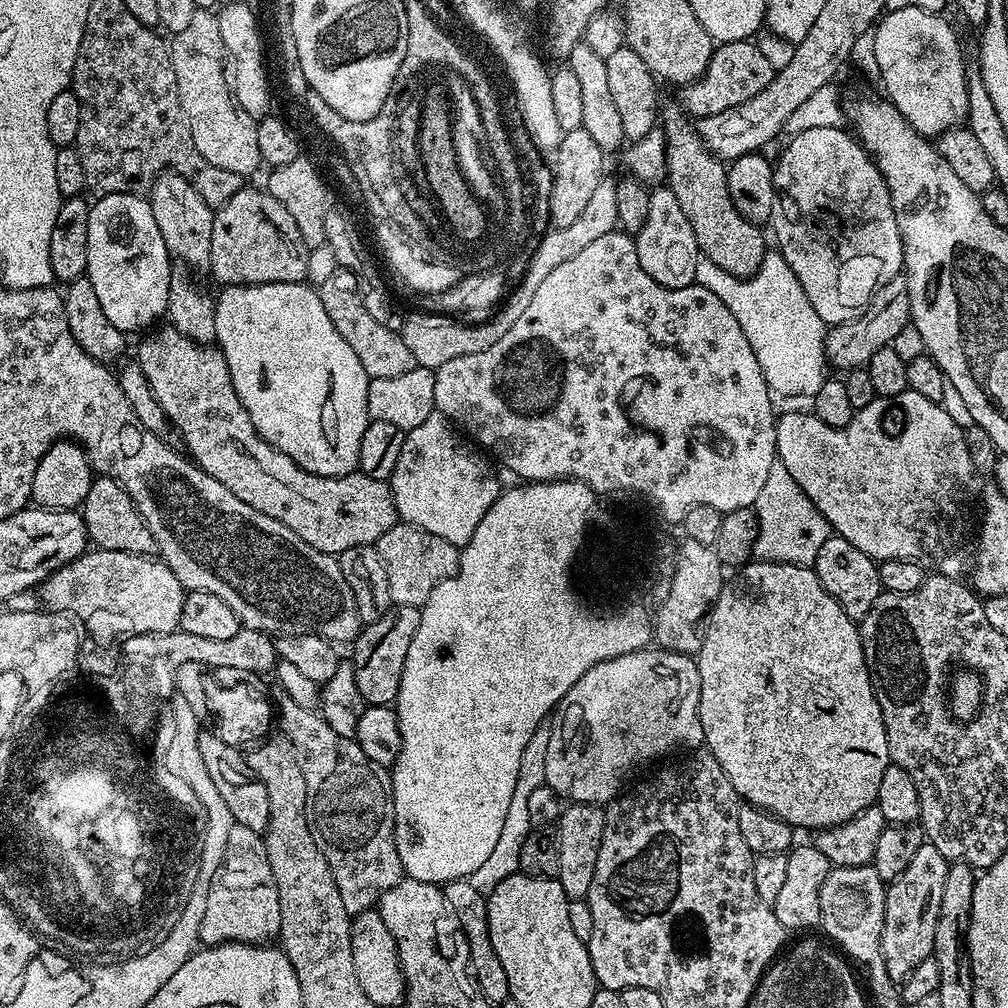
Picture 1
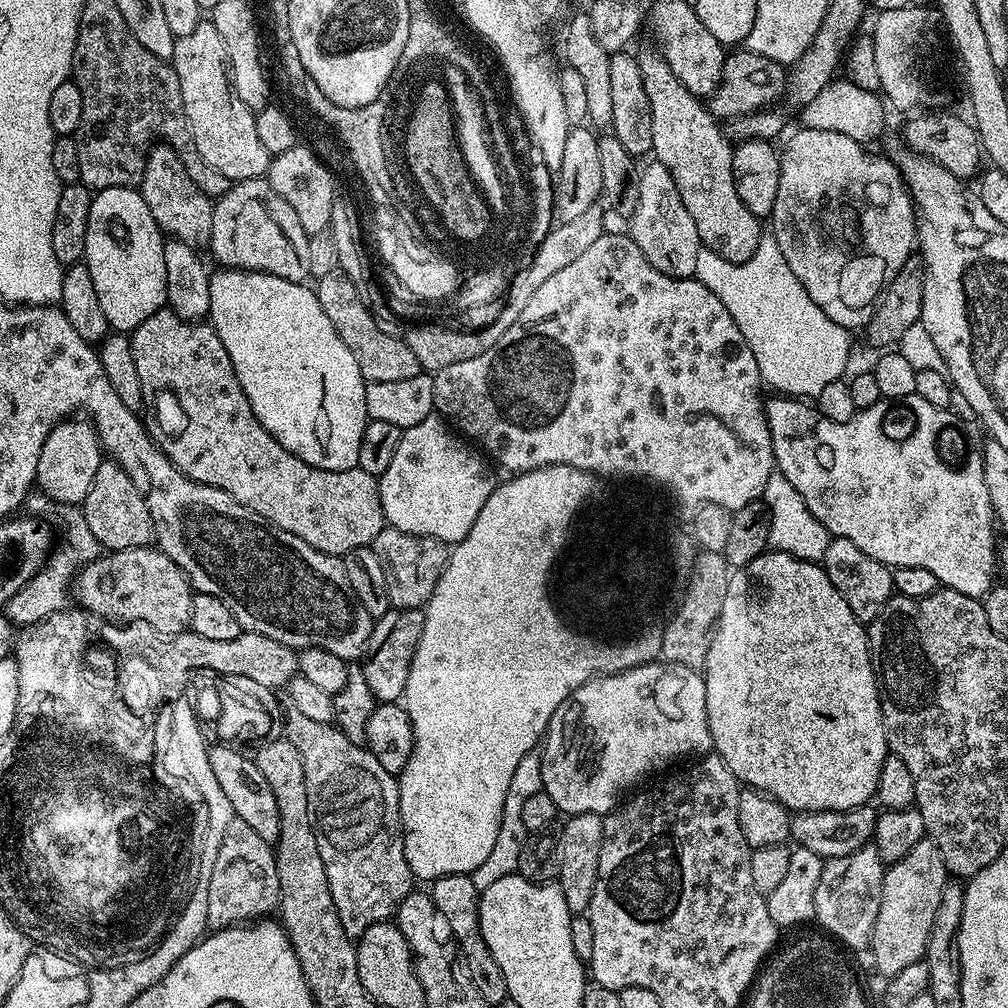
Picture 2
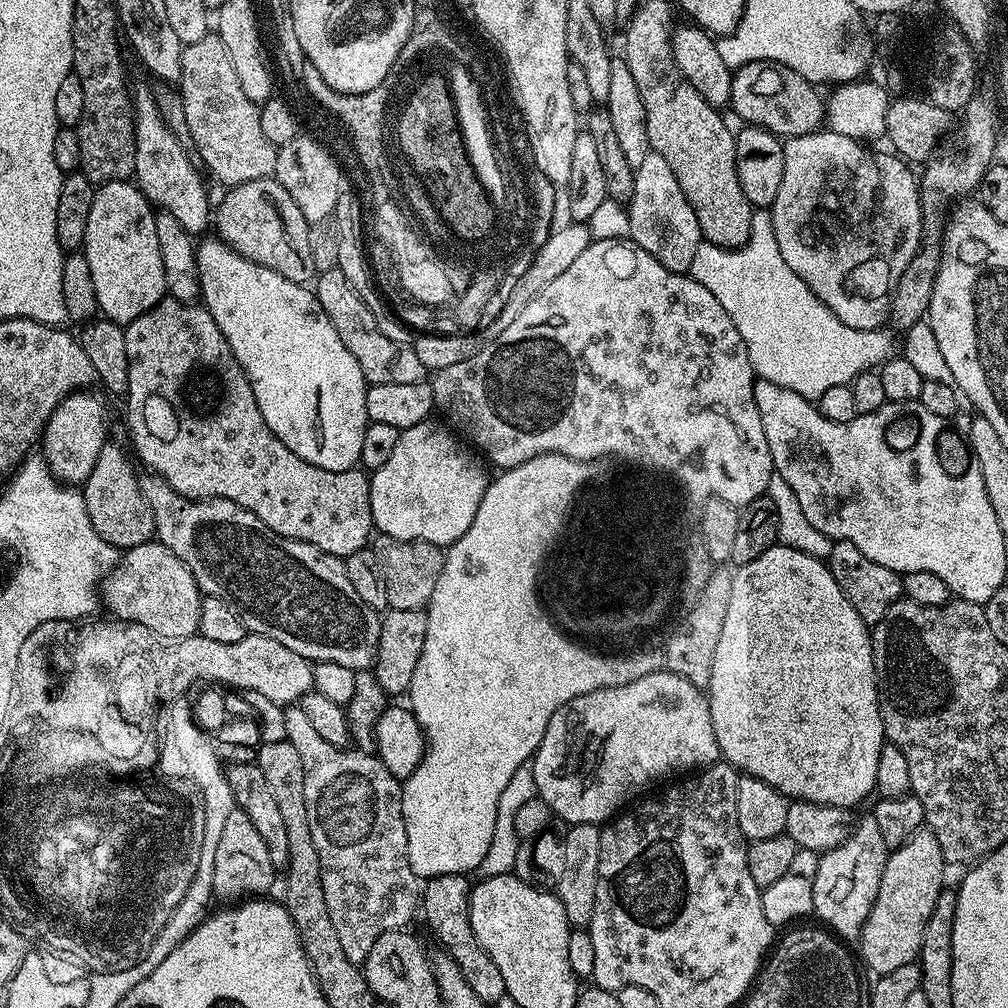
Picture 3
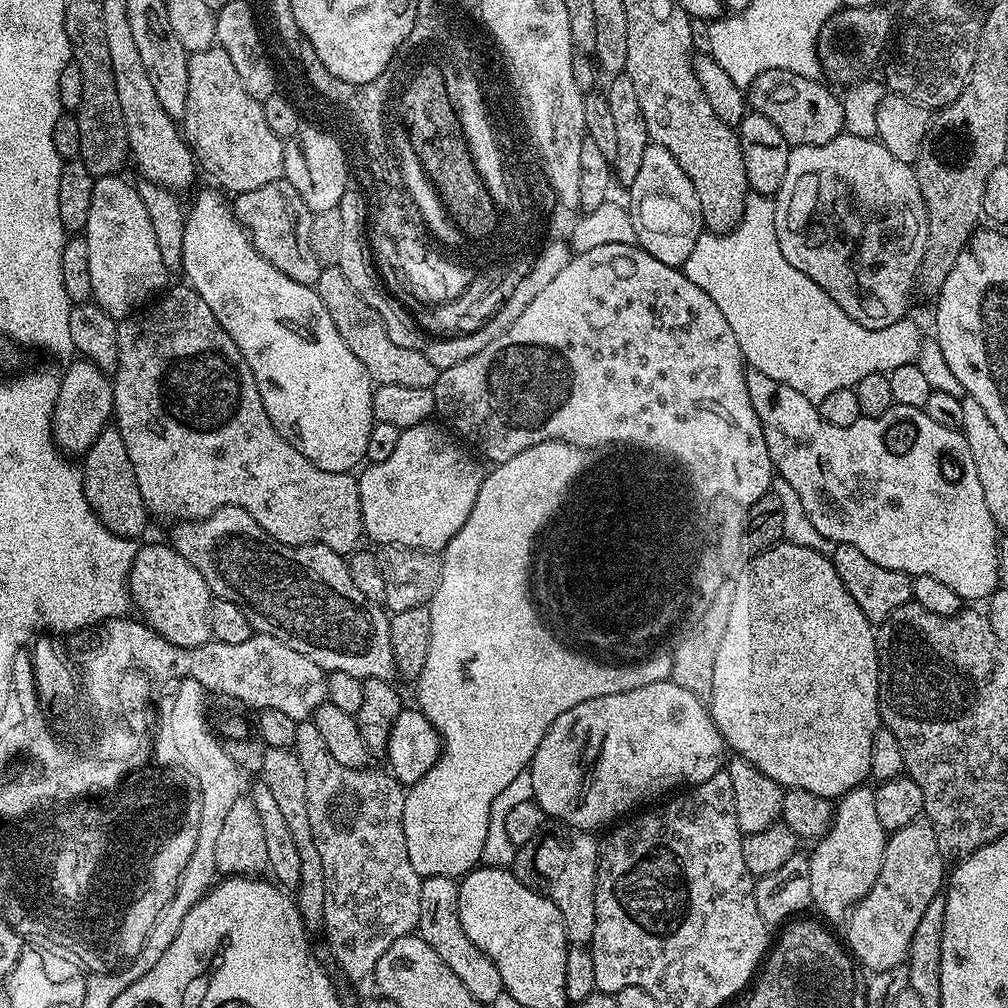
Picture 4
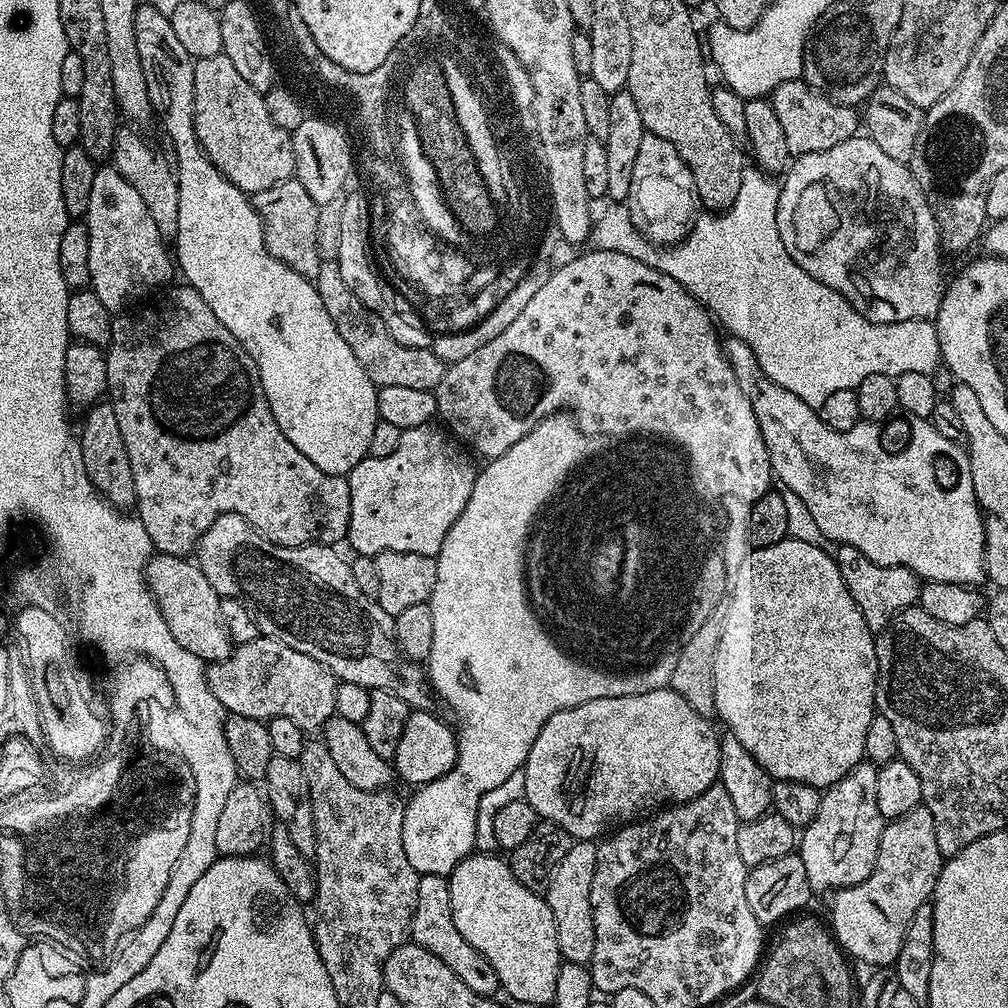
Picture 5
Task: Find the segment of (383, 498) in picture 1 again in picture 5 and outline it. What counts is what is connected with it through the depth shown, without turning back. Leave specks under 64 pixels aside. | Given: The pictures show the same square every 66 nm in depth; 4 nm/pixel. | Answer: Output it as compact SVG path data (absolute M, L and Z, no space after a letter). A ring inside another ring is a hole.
M180 282L177 288L171 288L153 295L147 302L131 310L113 315L110 342L106 345L106 396L114 406L118 430L122 430L122 442L126 442L126 454L130 454L130 470L134 470L134 512L142 526L146 526L146 534L150 534L153 549L161 556L187 557L195 549L200 535L210 530L212 523L224 512L233 512L246 518L246 522L253 524L267 540L278 546L297 548L307 544L339 545L339 540L341 543L347 537L350 526L350 486L347 479L326 474L326 470L318 470L318 466L314 466L314 462L310 462L310 458L306 458L306 454L302 454L302 450L298 450L298 446L294 446L294 442L290 442L290 438L282 434L278 422L274 422L270 402L266 402L260 375L250 354L246 354L238 338L234 338L234 334L230 334L230 330L226 330L226 326L218 322L218 318L214 318L214 310L206 306L206 298L202 298L202 294L198 294L198 290L194 290L186 282Z

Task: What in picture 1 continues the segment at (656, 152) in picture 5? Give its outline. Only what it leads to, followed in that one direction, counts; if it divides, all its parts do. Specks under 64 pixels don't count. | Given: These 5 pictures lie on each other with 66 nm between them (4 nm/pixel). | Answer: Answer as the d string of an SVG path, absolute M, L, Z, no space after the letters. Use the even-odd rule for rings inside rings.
M656 186L648 193L648 213L640 233L634 237L638 250L638 262L654 282L667 288L685 288L696 283L698 262L702 259L700 247L690 230L690 221L682 214L678 198L674 198L671 188Z

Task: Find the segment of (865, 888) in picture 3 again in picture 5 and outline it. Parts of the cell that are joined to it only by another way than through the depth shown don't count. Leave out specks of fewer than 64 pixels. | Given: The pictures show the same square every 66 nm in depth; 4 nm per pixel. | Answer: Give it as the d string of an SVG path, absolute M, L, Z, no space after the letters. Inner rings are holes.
M862 762L854 766L846 778L823 789L814 822L799 833L798 855L813 893L828 894L838 888L853 888L858 882L870 878L886 823L878 810L878 797L874 791L874 786L878 786L876 770L877 765Z

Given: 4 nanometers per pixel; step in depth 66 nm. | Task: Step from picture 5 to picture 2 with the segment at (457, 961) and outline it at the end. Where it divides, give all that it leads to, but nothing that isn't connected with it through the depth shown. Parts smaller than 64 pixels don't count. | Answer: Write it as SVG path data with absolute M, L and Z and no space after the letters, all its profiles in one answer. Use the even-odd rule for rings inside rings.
M446 874L442 878L431 881L430 895L434 906L442 910L446 922L450 922L450 930L456 939L456 946L460 950L462 963L468 973L470 982L486 1002L498 1006L508 999L506 978L502 974L502 966L494 962L494 954L490 954L490 946L486 946L486 938L482 938L480 925L480 893L476 889L471 875Z

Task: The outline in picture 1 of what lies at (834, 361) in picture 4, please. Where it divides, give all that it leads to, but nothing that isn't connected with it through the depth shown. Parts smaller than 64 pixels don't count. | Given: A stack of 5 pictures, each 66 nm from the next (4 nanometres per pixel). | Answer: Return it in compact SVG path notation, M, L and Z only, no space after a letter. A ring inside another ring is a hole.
M779 250L765 251L762 266L753 276L739 277L726 274L714 262L700 259L696 271L696 283L706 290L718 294L722 302L726 302L726 310L738 318L738 326L742 326L742 334L746 334L746 342L750 342L750 350L754 350L754 358L758 358L758 366L762 366L762 374L766 378L769 389L773 393L789 392L792 396L804 395L810 398L822 386L826 379L827 356L824 355L824 339L827 336L827 327L818 318L814 306L810 306L810 298L806 298L806 290L794 278L794 270L786 262L786 258Z

